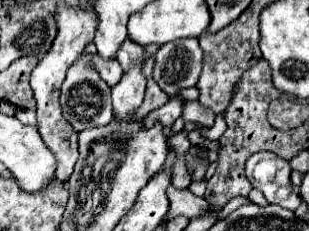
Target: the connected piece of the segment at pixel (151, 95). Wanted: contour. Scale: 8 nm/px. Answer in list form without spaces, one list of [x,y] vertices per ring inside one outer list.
[[[153,58],[147,60],[145,66],[143,66],[145,76],[147,76],[146,93],[141,108],[133,115],[133,121],[139,121],[145,114],[149,114],[149,112],[153,112],[153,110],[160,108],[169,100],[169,96],[151,80],[151,68],[153,68]]]

